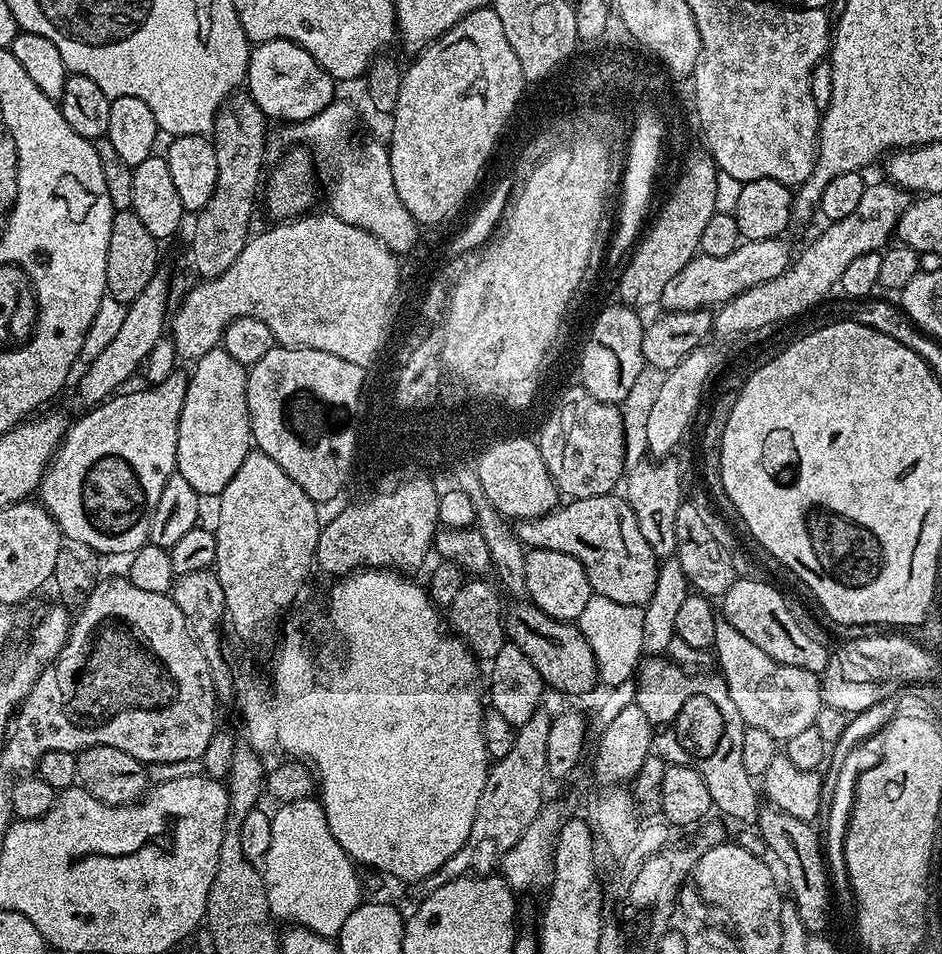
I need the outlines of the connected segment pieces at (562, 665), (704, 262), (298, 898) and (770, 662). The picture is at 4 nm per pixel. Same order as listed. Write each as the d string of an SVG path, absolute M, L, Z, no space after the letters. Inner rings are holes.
M516 602L504 613L504 635L507 643L518 646L530 662L534 662L534 670L543 678L549 689L557 688L568 696L584 696L598 684L596 659L590 650L590 642L582 635L575 623L556 620L546 614L537 604Z
M783 239L744 240L726 256L698 254L674 276L663 290L660 304L668 312L685 312L698 308L712 308L732 300L738 294L759 284L778 278L788 268L790 255Z
M319 799L295 800L271 813L270 848L262 859L262 875L273 917L281 916L324 937L339 937L342 922L362 903L362 876L351 856L338 846ZM308 879L320 884L304 884Z
M725 618L715 622L712 650L734 706L738 706L738 714L742 714L747 727L766 730L770 738L786 742L815 725L820 709L825 707L822 680L817 673L770 658L762 646L754 646L746 634L735 630Z

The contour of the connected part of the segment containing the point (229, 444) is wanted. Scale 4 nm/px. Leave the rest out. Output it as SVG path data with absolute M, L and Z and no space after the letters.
M222 346L211 348L200 359L195 361L193 372L188 376L186 402L182 406L182 414L178 422L178 450L176 451L176 471L194 486L194 490L201 498L219 497L226 490L230 478L238 474L238 466L253 451L252 423L248 417L248 403L246 402L246 382L248 373L245 365L239 364Z

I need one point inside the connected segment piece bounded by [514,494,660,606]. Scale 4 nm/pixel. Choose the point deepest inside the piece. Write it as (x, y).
(601, 532)

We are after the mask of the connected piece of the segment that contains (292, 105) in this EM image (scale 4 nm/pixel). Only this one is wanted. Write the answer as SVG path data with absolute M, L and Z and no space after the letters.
M267 40L249 51L246 91L263 110L265 117L273 121L299 122L314 118L314 114L332 103L337 95L336 88L337 81L322 70L322 66L318 66L316 59L306 49L294 42Z

